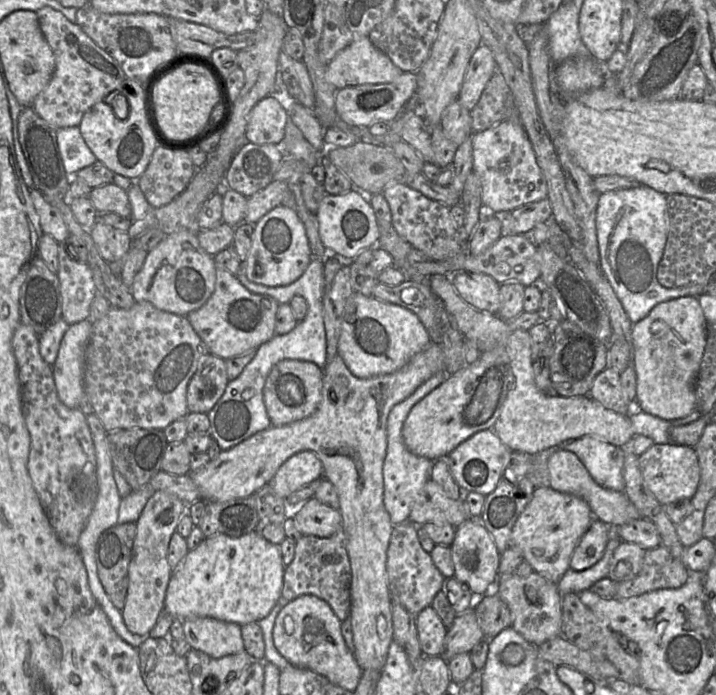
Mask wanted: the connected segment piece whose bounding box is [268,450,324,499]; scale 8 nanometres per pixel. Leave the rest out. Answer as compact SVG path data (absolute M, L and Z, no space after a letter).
M305 450L288 458L268 484L279 497L286 499L304 485L324 478L323 474L321 460L314 452Z

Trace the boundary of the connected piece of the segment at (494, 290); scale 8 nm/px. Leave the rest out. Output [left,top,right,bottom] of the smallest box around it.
[451,271,500,315]

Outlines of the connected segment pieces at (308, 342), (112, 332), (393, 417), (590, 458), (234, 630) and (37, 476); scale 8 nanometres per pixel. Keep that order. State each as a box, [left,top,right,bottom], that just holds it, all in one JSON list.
[[207,258,328,451],[84,301,210,433],[383,371,446,525],[562,436,625,491],[183,617,246,658],[11,322,99,546]]

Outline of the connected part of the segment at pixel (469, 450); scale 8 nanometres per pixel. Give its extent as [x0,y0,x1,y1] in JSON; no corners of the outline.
[445,429,511,496]

